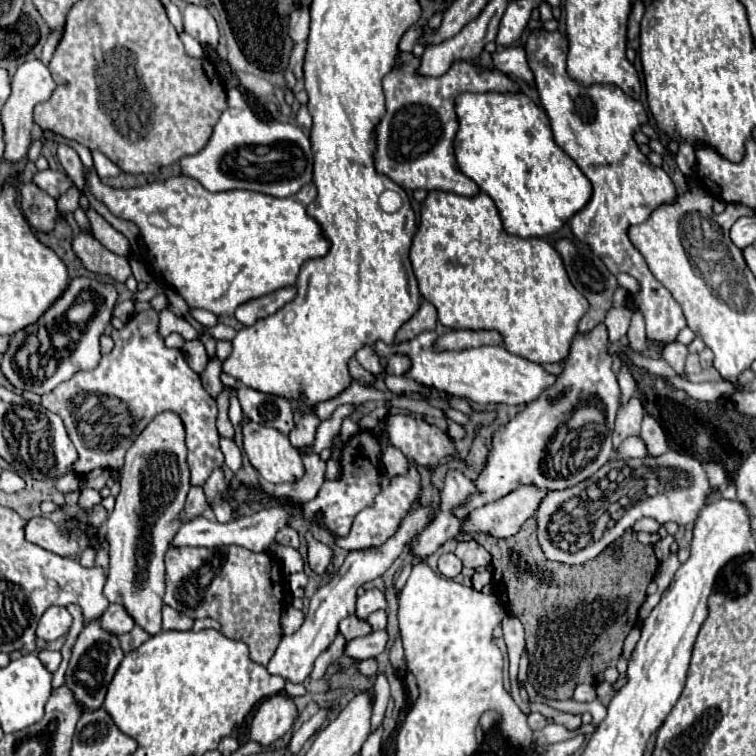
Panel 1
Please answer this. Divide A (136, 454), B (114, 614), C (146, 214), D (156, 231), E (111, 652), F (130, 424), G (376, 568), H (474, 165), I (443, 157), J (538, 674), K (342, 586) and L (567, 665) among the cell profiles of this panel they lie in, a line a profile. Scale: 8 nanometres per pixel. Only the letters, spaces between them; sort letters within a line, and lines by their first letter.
A
B
C D
E
F
G K
H
I
J L

